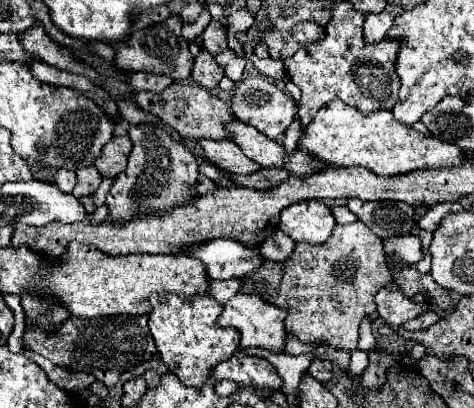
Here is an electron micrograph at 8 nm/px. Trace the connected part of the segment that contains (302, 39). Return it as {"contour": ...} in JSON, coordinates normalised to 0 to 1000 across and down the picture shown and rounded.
{"contour":[[[631,51],[618,71],[618,91],[627,105],[660,105],[686,91],[686,66],[681,61],[660,61],[660,51]]]}

